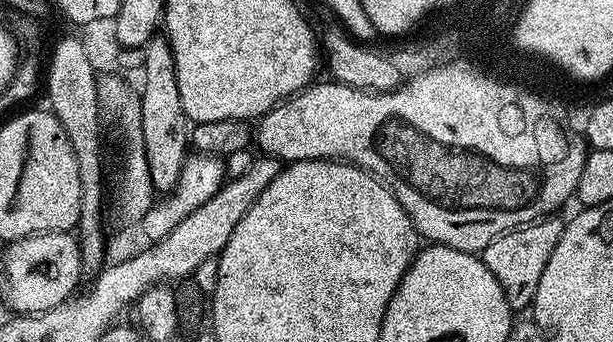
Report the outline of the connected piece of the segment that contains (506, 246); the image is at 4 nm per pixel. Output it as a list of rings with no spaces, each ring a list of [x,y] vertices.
[[[558,216],[540,218],[527,226],[519,226],[517,230],[507,230],[481,251],[483,264],[490,269],[492,276],[496,276],[496,280],[500,280],[500,288],[504,288],[511,311],[529,311],[533,307],[536,288],[540,288],[540,276],[544,276],[544,268],[548,268],[548,260],[552,260],[563,225],[563,219],[558,219]]]

